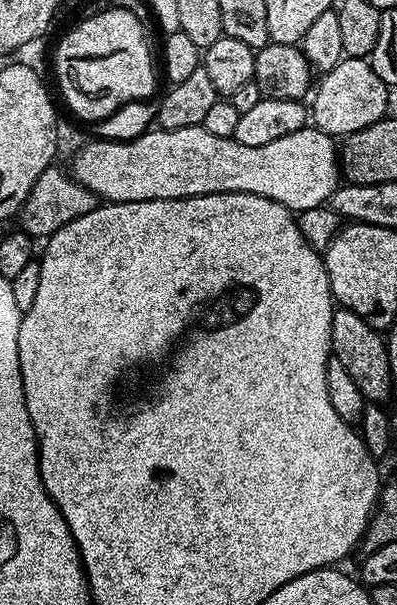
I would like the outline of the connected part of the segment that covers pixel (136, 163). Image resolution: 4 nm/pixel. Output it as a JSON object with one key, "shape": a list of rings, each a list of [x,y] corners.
{"shape":[[[202,125],[193,127],[177,127],[176,129],[152,128],[150,131],[141,134],[131,141],[109,141],[92,139],[88,145],[83,145],[75,153],[75,158],[69,164],[69,172],[79,184],[93,191],[96,198],[107,203],[117,201],[152,201],[153,199],[181,199],[182,197],[200,197],[201,195],[213,195],[214,193],[248,193],[249,195],[261,195],[265,199],[273,199],[281,203],[285,208],[294,211],[296,214],[305,211],[309,207],[317,207],[330,202],[334,198],[336,189],[341,184],[341,153],[337,148],[336,138],[330,137],[328,133],[322,133],[314,127],[304,127],[301,131],[293,131],[293,135],[284,135],[282,139],[273,139],[273,143],[264,143],[261,147],[245,147],[234,137],[222,137],[205,131]]]}

